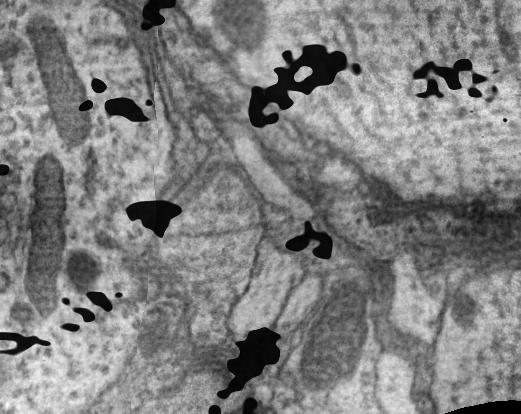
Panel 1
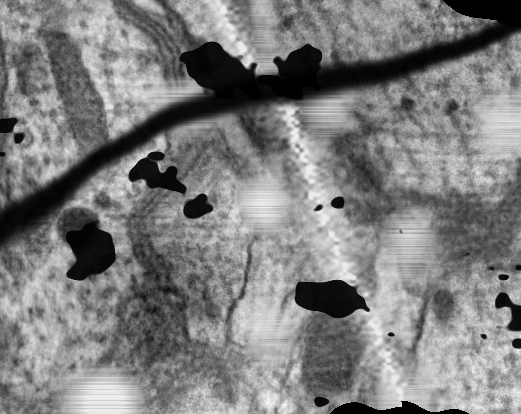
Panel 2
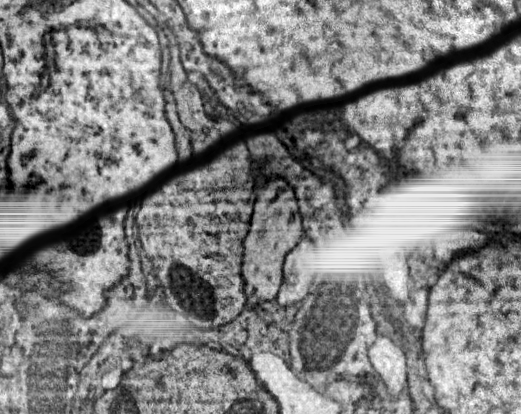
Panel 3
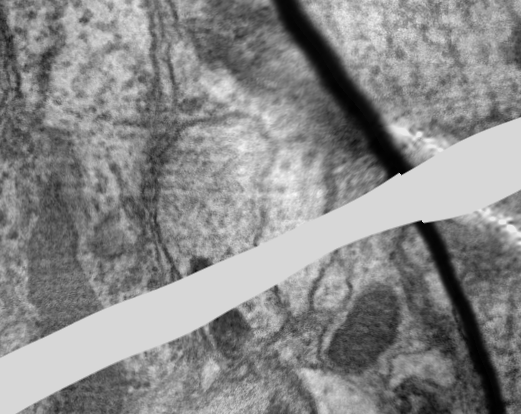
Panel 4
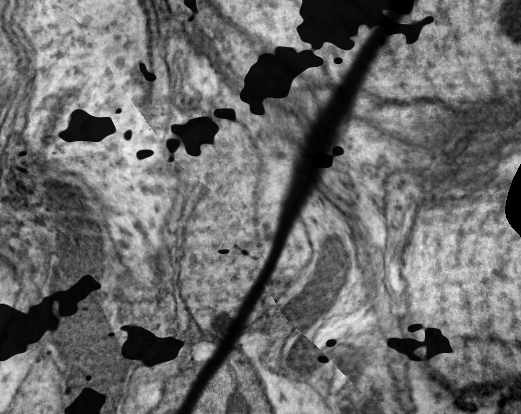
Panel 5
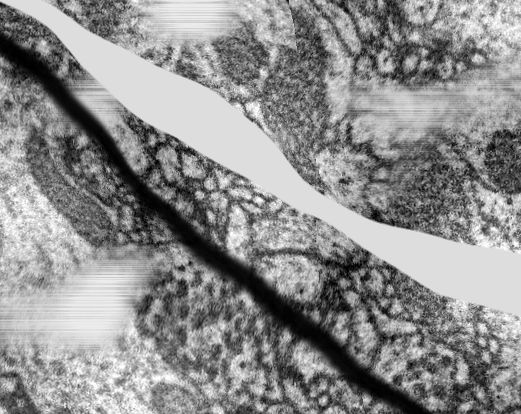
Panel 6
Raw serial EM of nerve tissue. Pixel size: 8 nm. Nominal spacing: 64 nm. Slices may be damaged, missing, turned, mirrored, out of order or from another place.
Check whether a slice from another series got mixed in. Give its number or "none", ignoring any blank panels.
6

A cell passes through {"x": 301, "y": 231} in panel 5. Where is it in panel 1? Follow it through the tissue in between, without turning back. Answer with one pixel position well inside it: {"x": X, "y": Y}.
{"x": 306, "y": 296}

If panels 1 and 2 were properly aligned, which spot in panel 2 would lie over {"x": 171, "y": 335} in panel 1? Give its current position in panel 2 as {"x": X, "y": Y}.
{"x": 169, "y": 342}

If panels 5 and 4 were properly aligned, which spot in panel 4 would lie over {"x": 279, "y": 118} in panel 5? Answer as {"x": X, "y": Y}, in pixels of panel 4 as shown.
{"x": 315, "y": 97}

